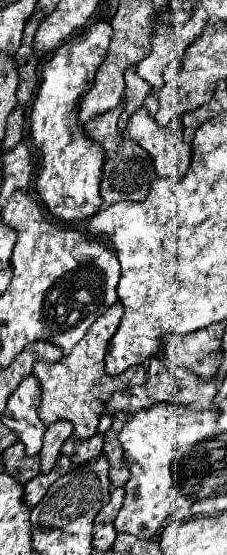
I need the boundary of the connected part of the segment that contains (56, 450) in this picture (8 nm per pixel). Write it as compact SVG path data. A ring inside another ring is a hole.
M58 421L46 429L42 437L42 449L40 449L40 473L42 475L50 473L50 469L54 467L60 455L60 447L70 437L70 433L72 433L72 425L68 421Z

